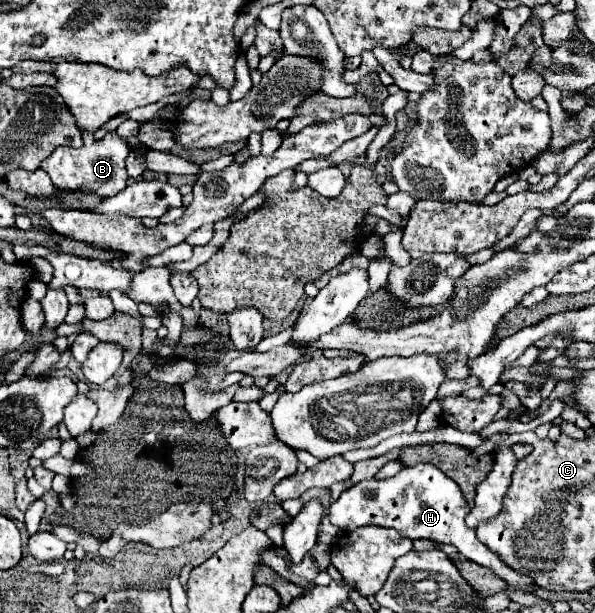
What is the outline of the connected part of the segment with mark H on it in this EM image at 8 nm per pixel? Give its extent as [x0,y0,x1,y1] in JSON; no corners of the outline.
[330,464,536,590]

